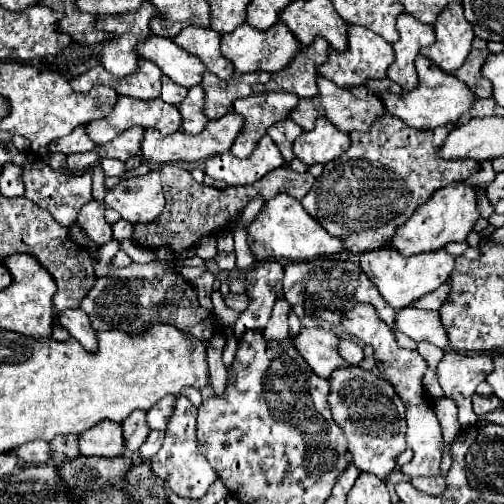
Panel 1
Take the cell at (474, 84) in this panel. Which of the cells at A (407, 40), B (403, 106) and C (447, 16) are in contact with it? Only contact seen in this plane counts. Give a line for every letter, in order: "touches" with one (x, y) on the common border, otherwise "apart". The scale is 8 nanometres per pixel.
A: apart
B: touches (466, 85)
C: touches (463, 62)

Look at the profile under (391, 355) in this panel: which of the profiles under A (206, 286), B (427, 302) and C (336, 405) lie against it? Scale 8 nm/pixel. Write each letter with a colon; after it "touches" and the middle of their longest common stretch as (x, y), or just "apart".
A: apart
B: apart
C: touches (402, 402)

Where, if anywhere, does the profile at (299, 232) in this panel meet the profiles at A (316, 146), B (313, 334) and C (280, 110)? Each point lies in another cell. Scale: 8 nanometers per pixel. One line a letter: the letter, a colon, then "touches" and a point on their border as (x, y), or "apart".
A: apart
B: apart
C: apart

